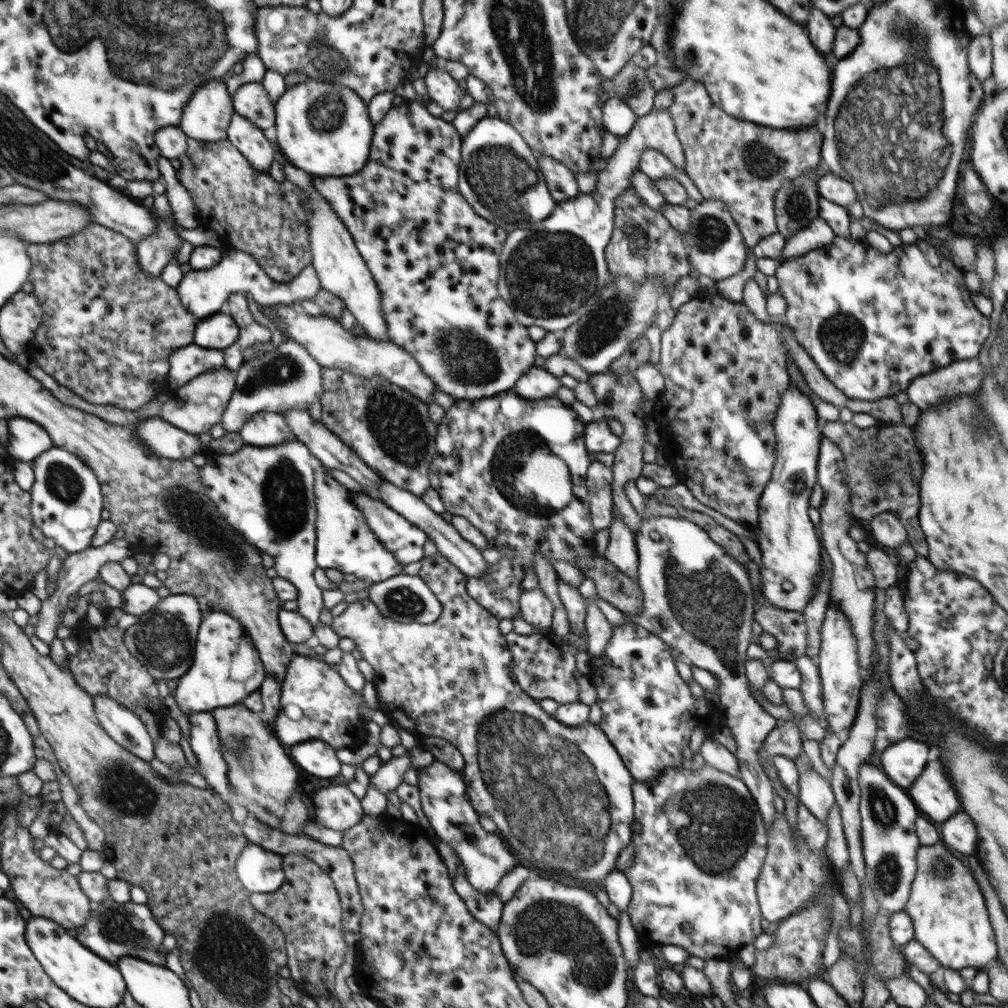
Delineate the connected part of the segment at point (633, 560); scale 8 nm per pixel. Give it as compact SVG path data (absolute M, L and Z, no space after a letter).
M615 508L612 522L609 527L610 540L603 556L630 578L638 579L639 556L635 537Z

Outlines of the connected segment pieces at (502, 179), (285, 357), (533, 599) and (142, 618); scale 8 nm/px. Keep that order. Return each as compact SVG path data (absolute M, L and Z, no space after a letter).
M484 117L461 137L458 191L467 203L492 224L507 233L524 229L548 218L557 202L548 191L534 151L524 137L500 117Z
M286 340L274 351L264 352L259 358L245 359L236 370L234 393L222 414L220 425L228 433L236 433L260 412L280 415L290 410L306 410L322 398L322 373L316 359L301 344Z
M539 585L532 591L523 589L519 596L519 616L539 630L551 628L554 609Z
M188 593L170 594L161 598L153 609L138 616L138 621L125 630L126 645L153 677L166 681L179 679L192 666L197 632L204 615L195 596Z

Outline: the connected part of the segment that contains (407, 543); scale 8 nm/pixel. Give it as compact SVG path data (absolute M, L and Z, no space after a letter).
M350 493L354 504L357 505L362 516L366 519L370 531L376 535L376 539L382 543L382 546L388 552L391 552L396 557L396 560L400 561L400 564L406 566L411 562L418 562L425 556L424 545L426 544L427 535L418 526L411 524L401 514L388 507L382 499L376 498L371 493Z

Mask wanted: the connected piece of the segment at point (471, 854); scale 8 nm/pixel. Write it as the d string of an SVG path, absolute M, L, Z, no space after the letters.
M434 760L426 768L418 769L421 806L435 831L436 838L452 847L458 857L468 883L480 893L494 893L502 878L518 867L520 861L506 842L497 835L484 831L478 822L478 813L471 805L463 770L456 771L444 762Z

